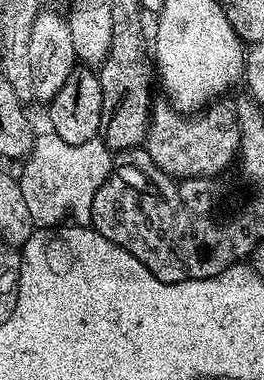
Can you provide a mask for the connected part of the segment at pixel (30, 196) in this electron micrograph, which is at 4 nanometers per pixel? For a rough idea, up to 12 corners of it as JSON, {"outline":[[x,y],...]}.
{"outline":[[39,133],[18,176],[35,225],[89,225],[101,137]]}

